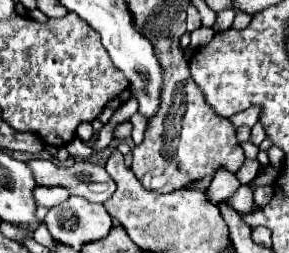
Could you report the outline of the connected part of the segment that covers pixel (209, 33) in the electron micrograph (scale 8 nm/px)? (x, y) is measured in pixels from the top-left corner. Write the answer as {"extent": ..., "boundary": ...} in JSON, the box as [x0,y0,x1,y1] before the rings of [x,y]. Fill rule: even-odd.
{"extent":[190,26,214,49],"boundary":[[[201,26],[198,29],[190,33],[191,43],[190,46],[193,49],[197,49],[205,44],[209,43],[213,38],[214,30],[211,27]]]}

